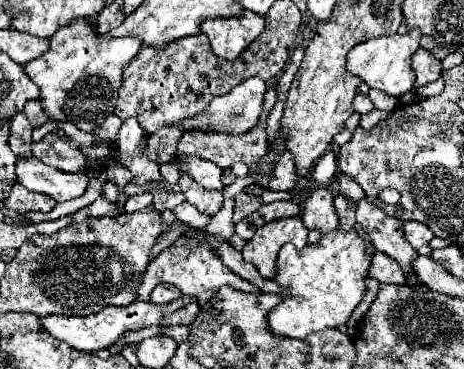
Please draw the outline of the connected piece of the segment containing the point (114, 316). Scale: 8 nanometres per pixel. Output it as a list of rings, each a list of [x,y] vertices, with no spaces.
[[[180,296],[178,300],[172,300],[168,304],[152,304],[152,302],[132,302],[124,308],[104,308],[98,314],[92,316],[84,316],[84,318],[76,318],[76,316],[44,316],[42,318],[42,326],[44,330],[48,330],[52,336],[56,336],[58,340],[70,344],[76,350],[84,350],[84,352],[98,352],[102,348],[110,348],[114,344],[122,344],[122,336],[130,330],[142,330],[146,326],[172,326],[172,324],[192,324],[192,320],[198,316],[200,308],[198,302],[190,296]]]

